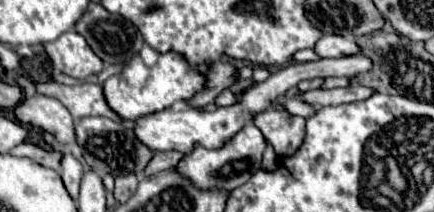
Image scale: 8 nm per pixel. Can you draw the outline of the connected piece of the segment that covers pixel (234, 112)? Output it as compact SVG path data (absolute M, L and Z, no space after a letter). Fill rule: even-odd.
M355 55L355 57L339 57L339 59L319 59L313 63L289 63L287 67L279 69L277 73L273 73L267 81L257 83L255 87L251 87L249 91L243 93L241 101L233 107L219 107L213 113L207 111L197 111L197 109L185 109L185 111L171 111L171 109L163 109L157 113L149 113L143 115L135 121L135 137L149 147L151 151L181 151L181 153L189 153L189 149L193 149L193 143L201 143L203 147L211 149L211 147L221 147L229 137L233 137L247 121L251 121L253 113L265 111L269 109L271 101L277 95L287 93L291 87L295 87L299 81L303 79L313 79L313 77L351 77L355 73L363 73L371 69L371 61L367 57Z

